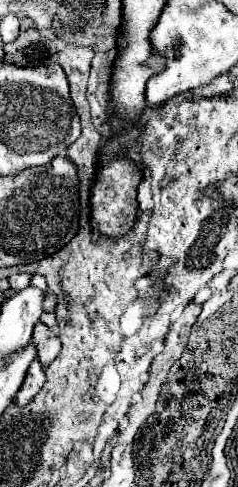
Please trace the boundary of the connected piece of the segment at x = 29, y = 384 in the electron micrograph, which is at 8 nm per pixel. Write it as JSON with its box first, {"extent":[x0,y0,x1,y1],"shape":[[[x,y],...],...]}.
{"extent":[17,360,45,406],"shape":[[[35,360],[27,370],[21,390],[17,392],[17,404],[25,406],[27,402],[31,402],[33,396],[43,388],[43,384],[45,384],[45,372],[43,372],[43,366]]]}

